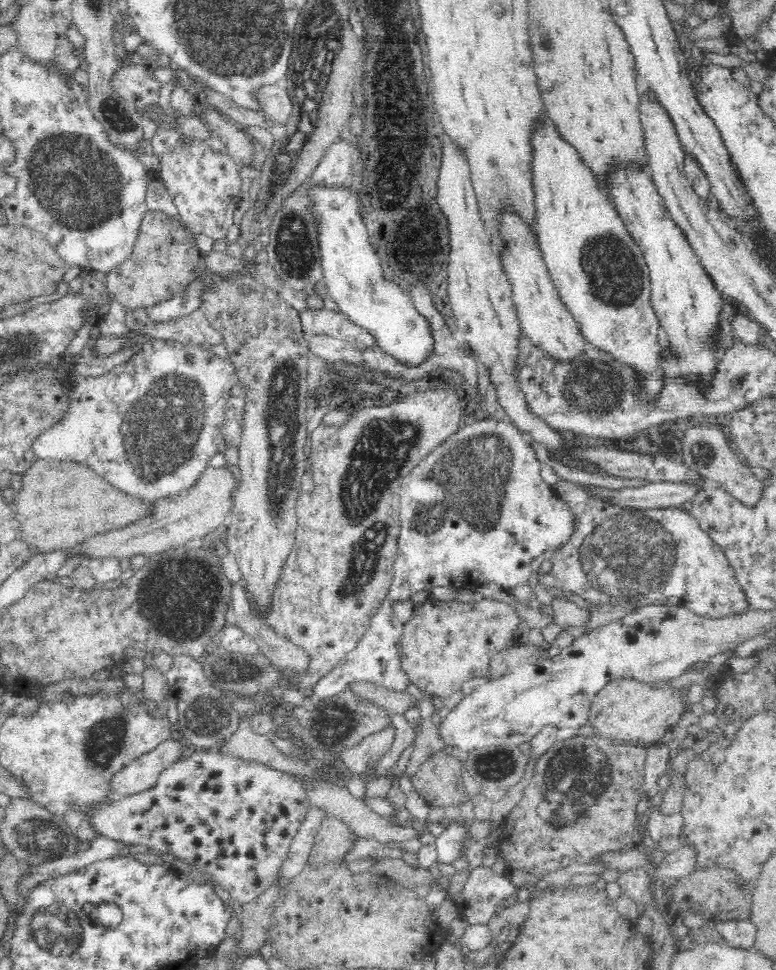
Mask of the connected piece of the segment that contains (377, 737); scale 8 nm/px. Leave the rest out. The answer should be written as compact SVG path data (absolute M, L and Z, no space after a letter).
M394 727L375 732L363 738L351 749L339 750L340 760L349 774L361 775L368 768L368 762L378 762L394 744Z

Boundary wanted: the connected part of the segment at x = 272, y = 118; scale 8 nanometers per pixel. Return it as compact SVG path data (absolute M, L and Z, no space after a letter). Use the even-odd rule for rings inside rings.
M262 86L262 90L253 90L264 102L264 115L270 124L280 123L286 125L293 112L293 102L284 86Z

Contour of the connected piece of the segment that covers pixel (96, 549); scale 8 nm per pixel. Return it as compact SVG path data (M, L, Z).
M210 467L206 470L206 474L202 474L200 478L202 482L198 482L198 486L192 486L194 490L188 490L190 494L184 494L172 500L153 502L154 506L148 508L144 516L130 521L130 524L124 524L122 528L114 528L110 532L87 538L88 542L85 540L84 544L71 548L72 554L85 552L86 556L92 558L110 556L118 559L139 554L153 556L170 548L182 546L198 536L204 538L204 534L206 532L210 534L212 528L214 528L212 532L219 536L221 525L227 521L228 514L232 510L230 492L234 488L235 477L235 471L232 468Z

